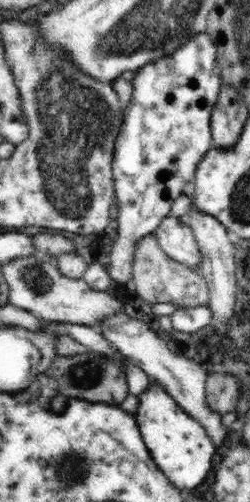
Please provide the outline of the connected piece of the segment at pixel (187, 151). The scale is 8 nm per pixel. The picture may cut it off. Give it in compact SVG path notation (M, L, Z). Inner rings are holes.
M205 32L198 33L198 35L192 37L190 41L186 41L182 47L178 47L178 49L173 51L169 56L164 56L158 61L152 61L150 64L144 65L142 69L138 69L138 71L128 77L130 78L130 82L132 82L132 97L130 97L130 102L123 109L124 119L122 121L120 131L118 132L118 137L116 137L114 157L112 161L115 202L119 209L117 217L118 233L117 238L114 239L108 249L111 262L106 268L108 275L111 277L112 284L115 286L125 284L131 285L135 247L137 246L135 243L140 238L154 234L154 231L158 229L160 222L164 219L164 217L170 216L172 202L177 200L178 197L180 197L185 191L187 185L192 184L192 181L195 179L198 163L200 163L200 160L205 156L205 153L213 145L210 118L211 113L213 112L213 107L217 103L219 91L222 87L221 71L217 64L217 49L210 36L208 36Z

